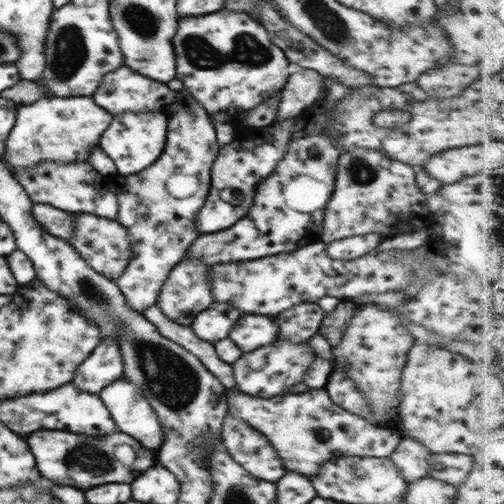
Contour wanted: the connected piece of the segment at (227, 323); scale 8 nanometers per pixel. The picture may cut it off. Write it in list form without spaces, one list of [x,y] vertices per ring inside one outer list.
[[[214,302],[210,308],[196,315],[190,327],[198,338],[215,343],[229,336],[228,332],[240,316],[242,314],[236,308]]]

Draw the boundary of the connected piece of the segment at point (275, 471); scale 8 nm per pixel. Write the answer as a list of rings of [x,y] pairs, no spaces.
[[[229,412],[221,428],[221,438],[229,455],[252,476],[275,483],[288,472],[272,443]]]

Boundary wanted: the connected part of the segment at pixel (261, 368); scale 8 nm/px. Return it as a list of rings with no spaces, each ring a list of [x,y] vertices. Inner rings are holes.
[[[276,339],[268,346],[262,346],[250,354],[244,354],[231,366],[237,388],[243,393],[257,397],[273,397],[283,395],[294,384],[303,379],[304,373],[308,371],[316,358],[313,347],[307,342],[294,344],[287,340]]]

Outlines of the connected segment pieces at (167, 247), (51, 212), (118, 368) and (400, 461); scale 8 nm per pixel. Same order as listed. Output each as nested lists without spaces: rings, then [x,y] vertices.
[[[189,90],[175,91],[175,99],[172,104],[169,104],[169,112],[171,113],[167,117],[166,144],[158,160],[151,164],[148,170],[142,170],[140,174],[134,174],[134,176],[118,178],[114,184],[114,192],[118,196],[117,201],[120,206],[115,220],[126,228],[132,240],[130,264],[117,279],[114,279],[114,282],[120,288],[126,303],[142,314],[157,302],[168,274],[182,260],[185,260],[188,248],[200,236],[194,218],[199,214],[208,196],[211,185],[211,165],[219,155],[220,146],[215,126],[212,126],[210,118],[206,116],[206,110],[192,98]]]
[[[33,203],[31,211],[36,221],[40,222],[50,235],[70,244],[72,234],[76,230],[72,213],[44,203]]]
[[[104,336],[90,356],[78,366],[71,382],[78,390],[94,394],[122,378],[123,371],[124,361],[122,361],[120,345],[115,338]]]
[[[403,434],[389,457],[401,476],[407,482],[413,482],[427,476],[430,455],[431,452],[419,440]]]

